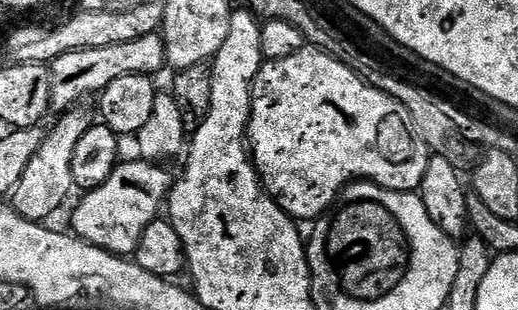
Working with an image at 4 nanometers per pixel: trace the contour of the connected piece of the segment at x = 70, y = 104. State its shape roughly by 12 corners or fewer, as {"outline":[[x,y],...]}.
{"outline":[[161,34],[69,51],[49,64],[65,113],[116,77],[157,76]]}

